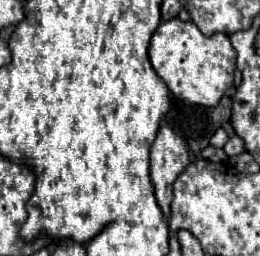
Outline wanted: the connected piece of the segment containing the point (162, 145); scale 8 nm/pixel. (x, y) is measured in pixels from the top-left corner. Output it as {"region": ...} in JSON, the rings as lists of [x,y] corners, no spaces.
{"region":[[[162,126],[158,136],[150,148],[150,178],[154,184],[156,200],[168,218],[170,200],[172,200],[172,184],[176,176],[188,166],[188,146],[186,142],[172,132],[172,128]]]}

